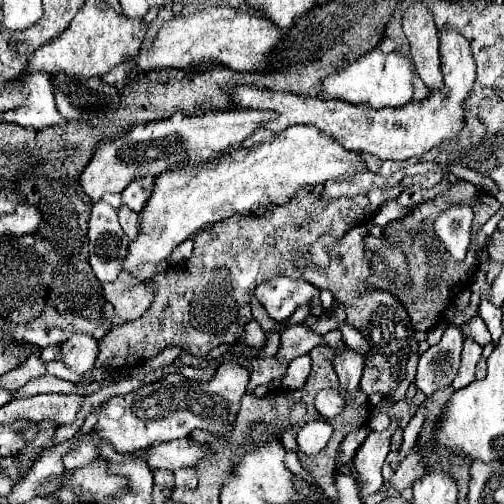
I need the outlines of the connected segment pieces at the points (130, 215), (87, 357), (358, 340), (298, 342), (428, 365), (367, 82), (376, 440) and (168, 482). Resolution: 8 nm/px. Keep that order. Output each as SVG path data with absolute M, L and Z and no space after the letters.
M121 206L117 212L119 212L119 224L125 230L125 236L129 238L129 242L133 242L139 234L139 216L137 216L137 212L129 210L127 206Z
M75 332L71 338L67 338L61 344L61 362L65 362L73 372L83 374L93 368L95 360L99 356L99 342L89 336Z
M346 322L340 324L337 329L341 331L343 341L347 347L363 353L367 353L370 350L367 340L363 338L363 335L357 329L349 326Z
M295 324L289 326L281 332L281 348L277 352L279 360L295 360L297 356L307 354L315 346L323 346L323 336L317 334L315 330L307 328L305 324Z
M449 326L443 334L443 338L431 346L425 354L419 358L415 384L425 394L425 398L431 398L435 390L451 386L461 360L461 348L463 348L463 336L457 326Z
M375 48L353 64L329 74L321 84L319 96L321 100L345 100L349 104L367 104L371 108L405 106L413 96L413 62L401 54L385 54Z
M393 418L389 428L383 432L371 432L365 440L365 444L361 444L359 452L353 458L353 466L361 478L359 486L359 494L361 498L377 492L383 486L383 478L381 478L381 466L389 454L389 444L391 444L391 436L393 432L399 428L399 418Z
M153 470L153 476L155 476L155 484L167 486L167 488L173 490L173 472L169 472L169 470Z

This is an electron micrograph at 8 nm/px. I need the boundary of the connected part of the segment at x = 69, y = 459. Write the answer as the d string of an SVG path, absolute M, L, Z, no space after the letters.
M95 432L87 434L87 436L79 436L77 446L63 458L65 468L75 470L75 468L83 468L85 464L91 464L99 456L97 446L95 446L97 440L101 440L101 438Z

